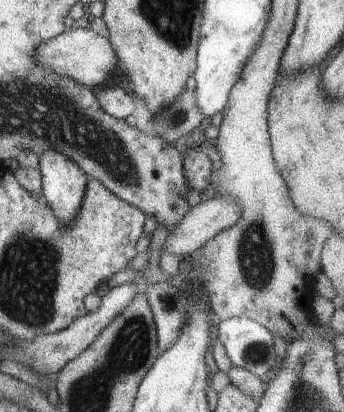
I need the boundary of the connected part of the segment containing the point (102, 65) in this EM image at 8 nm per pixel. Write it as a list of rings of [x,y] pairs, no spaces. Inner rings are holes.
[[[70,27],[55,37],[49,38],[36,46],[33,58],[41,63],[42,67],[49,68],[54,74],[70,78],[78,84],[93,88],[106,80],[114,65],[121,67],[106,37],[97,35],[92,29]]]

